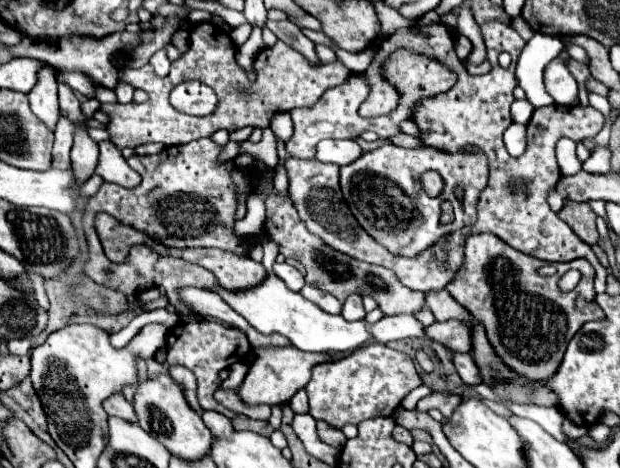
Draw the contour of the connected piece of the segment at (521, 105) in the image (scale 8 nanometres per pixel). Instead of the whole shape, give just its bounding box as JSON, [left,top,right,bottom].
[511,100,535,124]

